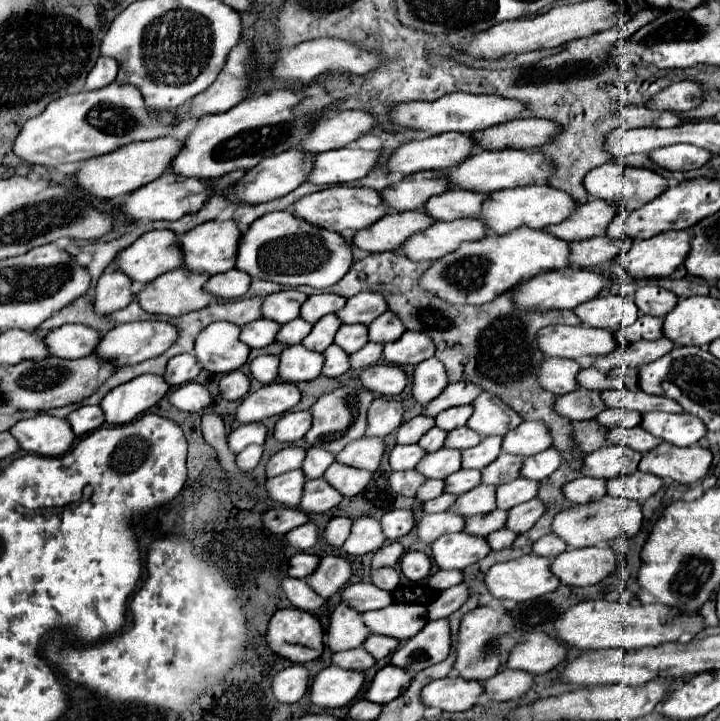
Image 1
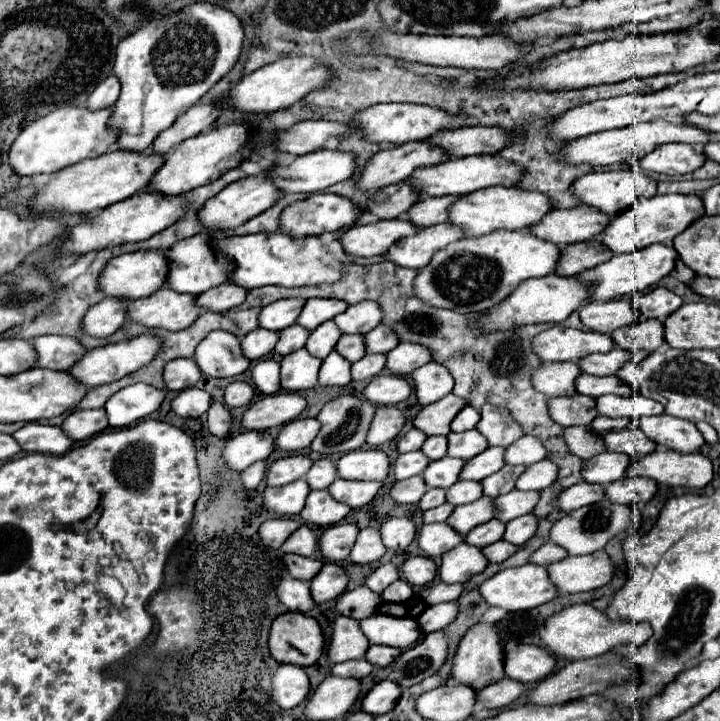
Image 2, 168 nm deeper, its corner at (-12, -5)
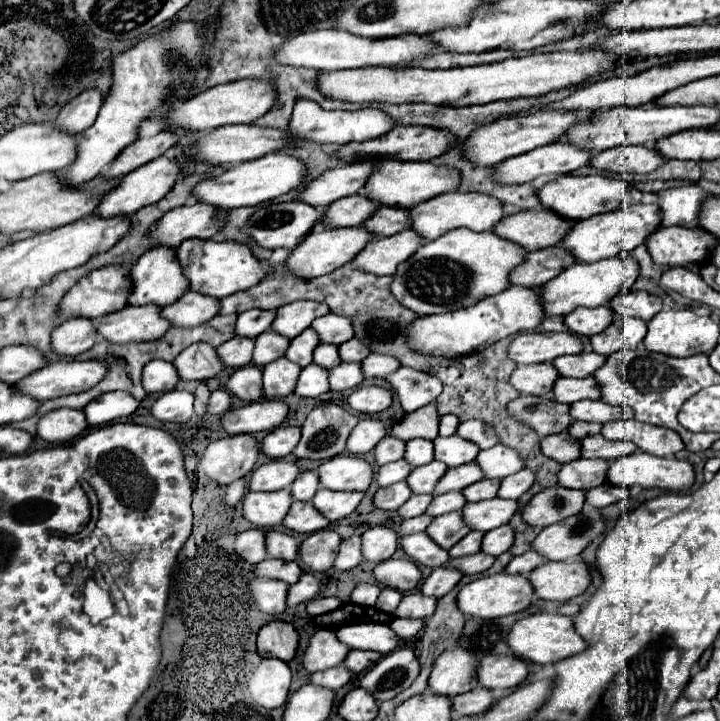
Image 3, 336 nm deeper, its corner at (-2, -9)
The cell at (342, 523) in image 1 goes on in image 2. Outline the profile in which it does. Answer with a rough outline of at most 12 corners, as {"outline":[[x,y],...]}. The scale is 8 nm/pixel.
{"outline":[[334,524],[318,540],[326,562],[348,558],[358,536],[354,524]]}

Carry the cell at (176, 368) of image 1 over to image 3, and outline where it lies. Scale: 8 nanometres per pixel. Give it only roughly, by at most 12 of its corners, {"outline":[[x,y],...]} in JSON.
{"outline":[[166,360],[144,366],[148,394],[170,392],[180,382],[176,366]]}

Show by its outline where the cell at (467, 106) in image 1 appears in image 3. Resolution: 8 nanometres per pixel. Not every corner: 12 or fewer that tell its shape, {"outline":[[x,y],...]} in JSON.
{"outline":[[298,100],[294,138],[350,144],[388,134],[396,122],[382,110],[328,112]]}

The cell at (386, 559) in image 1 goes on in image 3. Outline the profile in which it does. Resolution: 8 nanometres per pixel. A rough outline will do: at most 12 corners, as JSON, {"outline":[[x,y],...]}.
{"outline":[[362,582],[354,588],[350,602],[374,606],[380,594],[376,582]]}

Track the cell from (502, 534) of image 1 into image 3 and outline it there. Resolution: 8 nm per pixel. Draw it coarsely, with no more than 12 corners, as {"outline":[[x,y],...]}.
{"outline":[[478,552],[448,564],[462,574],[480,574],[494,564],[494,556]]}

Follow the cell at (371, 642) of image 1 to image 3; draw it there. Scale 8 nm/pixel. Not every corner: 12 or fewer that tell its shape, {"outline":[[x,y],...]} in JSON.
{"outline":[[350,650],[344,664],[360,674],[372,668],[382,654]]}

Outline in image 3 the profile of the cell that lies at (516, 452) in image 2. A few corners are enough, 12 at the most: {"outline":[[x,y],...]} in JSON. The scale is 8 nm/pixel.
{"outline":[[502,444],[482,450],[476,462],[486,478],[502,480],[524,468]]}

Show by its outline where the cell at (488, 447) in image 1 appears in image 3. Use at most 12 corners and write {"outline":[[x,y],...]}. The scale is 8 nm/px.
{"outline":[[476,462],[450,468],[434,494],[464,490],[482,480]]}

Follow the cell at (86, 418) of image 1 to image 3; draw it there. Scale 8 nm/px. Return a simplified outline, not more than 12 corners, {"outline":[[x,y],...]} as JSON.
{"outline":[[60,408],[40,418],[38,436],[62,444],[80,436],[82,410]]}

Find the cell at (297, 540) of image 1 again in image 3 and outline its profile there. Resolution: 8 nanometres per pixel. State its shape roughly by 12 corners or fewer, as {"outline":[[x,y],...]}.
{"outline":[[280,530],[266,534],[268,558],[296,560],[296,540]]}

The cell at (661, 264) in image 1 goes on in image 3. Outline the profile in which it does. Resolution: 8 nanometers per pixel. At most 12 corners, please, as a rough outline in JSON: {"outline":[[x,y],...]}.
{"outline":[[638,262],[574,264],[540,288],[546,316],[610,304]]}

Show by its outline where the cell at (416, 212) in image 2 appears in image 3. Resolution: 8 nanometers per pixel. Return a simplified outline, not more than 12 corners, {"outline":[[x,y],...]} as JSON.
{"outline":[[382,206],[364,222],[378,238],[412,226],[410,212]]}

